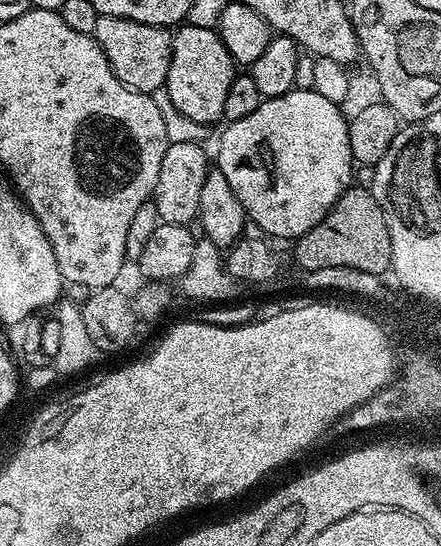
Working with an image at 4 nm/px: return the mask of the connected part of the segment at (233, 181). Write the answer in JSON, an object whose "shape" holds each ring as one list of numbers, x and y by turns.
{"shape":[[292,89,289,93,285,93,281,97,273,97,272,99,263,99,257,109,253,109,253,113,249,113,249,117,244,119,233,119,226,124,227,128,223,131,223,136,219,139,219,163,217,169,221,173,225,173,225,178,229,180,229,186,232,187,233,193,237,193,237,201,241,201,241,205,247,211,247,218,252,224,256,223,264,236,272,235,275,239,288,239,294,241,303,238,305,233,309,233,309,229,313,229,313,225,317,225,317,221,321,221,325,217,325,213,329,213,329,209,341,197,341,193,352,186,351,167,353,168,353,160,351,150,349,149,349,133,347,132,348,120,343,119,340,104,328,101,326,97,321,97,321,93,316,91,296,91]]}

